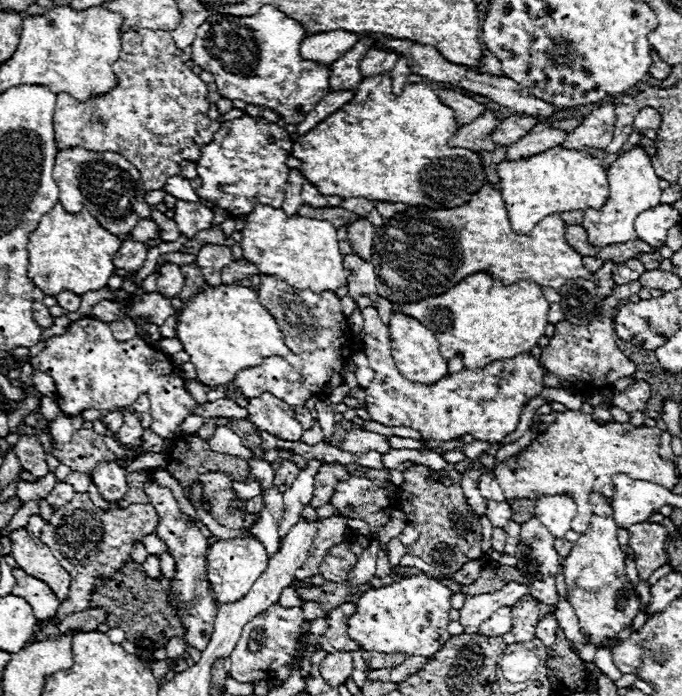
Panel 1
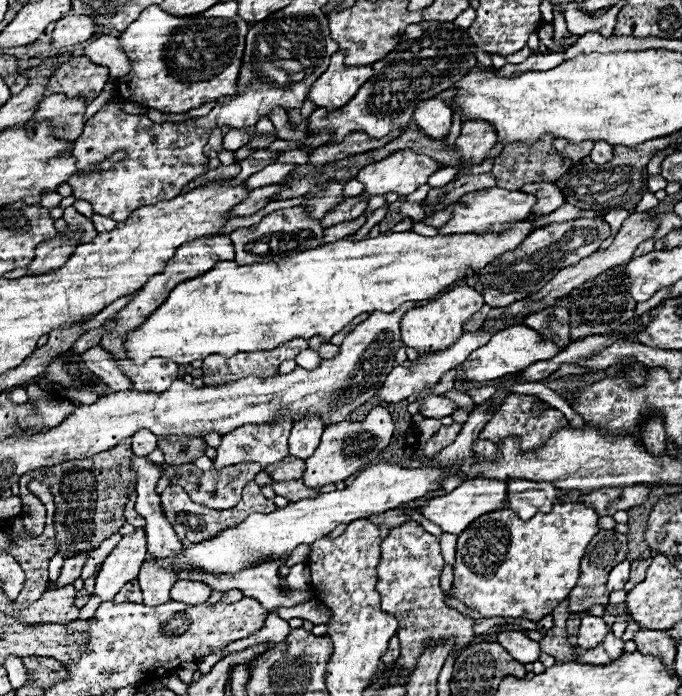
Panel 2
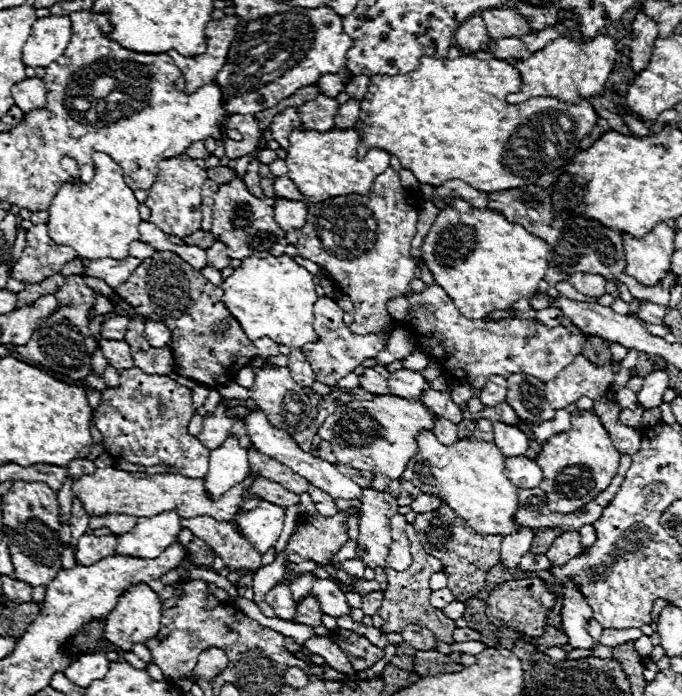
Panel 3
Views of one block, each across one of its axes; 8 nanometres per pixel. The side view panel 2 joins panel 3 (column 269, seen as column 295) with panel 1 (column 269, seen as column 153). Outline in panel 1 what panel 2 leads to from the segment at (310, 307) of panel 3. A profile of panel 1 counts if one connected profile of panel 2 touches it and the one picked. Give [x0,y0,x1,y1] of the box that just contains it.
[176,286,290,386]

